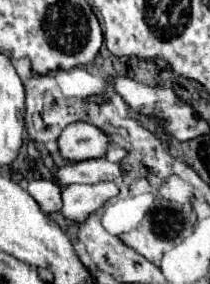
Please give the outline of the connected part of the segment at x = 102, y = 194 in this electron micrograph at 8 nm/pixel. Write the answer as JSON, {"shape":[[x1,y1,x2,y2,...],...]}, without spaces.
{"shape":[[95,183,95,185,67,185,61,189,63,207,61,215,71,221,85,221,93,211,103,207,111,197,119,193,115,183]]}

